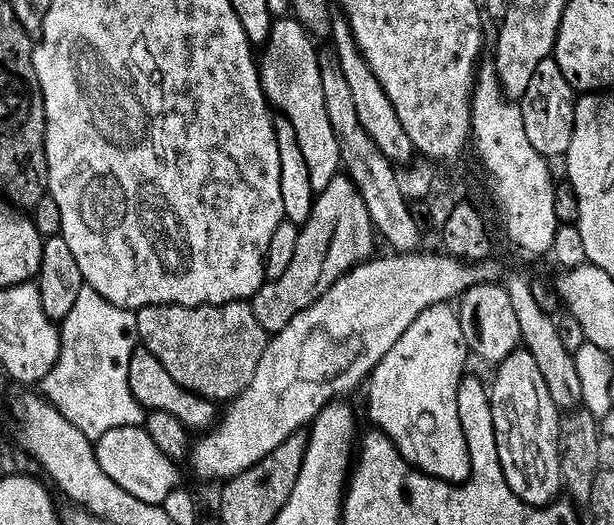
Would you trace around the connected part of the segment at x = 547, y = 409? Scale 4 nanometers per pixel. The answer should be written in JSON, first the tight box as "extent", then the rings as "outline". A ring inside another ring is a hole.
{"extent":[489,346,561,508],"outline":[[[522,346],[510,352],[506,358],[494,365],[495,381],[490,381],[489,395],[493,410],[493,430],[497,438],[497,458],[501,458],[501,470],[505,474],[505,482],[509,482],[509,490],[521,498],[521,502],[532,504],[538,508],[552,503],[561,492],[561,481],[558,464],[558,430],[561,409],[549,398],[549,390],[545,386],[545,378],[541,378],[541,370],[533,359],[533,354]]]}

